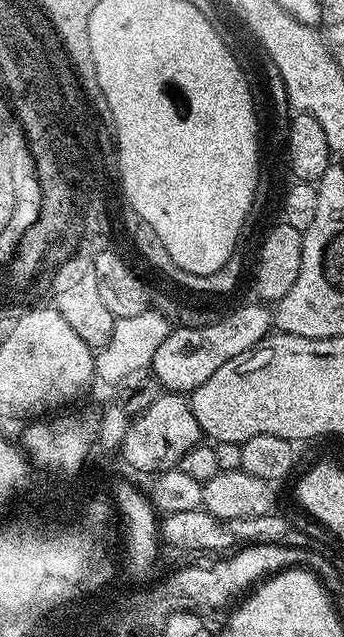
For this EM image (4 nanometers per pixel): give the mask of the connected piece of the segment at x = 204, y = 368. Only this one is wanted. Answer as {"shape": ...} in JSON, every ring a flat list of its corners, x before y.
{"shape":[[251,305,249,310,211,330,176,332,173,329,154,354,150,374,155,376,160,388,168,392,196,391,205,381,209,381,209,377,213,377,213,373,217,373,217,369,221,369,221,365,225,365,225,361,244,355,267,338,272,327,272,312,258,305]]}

